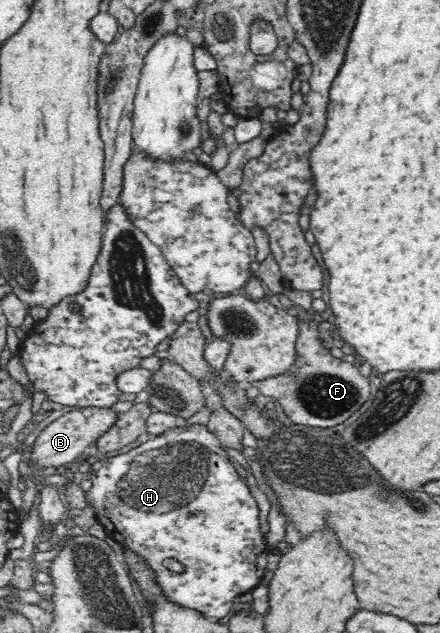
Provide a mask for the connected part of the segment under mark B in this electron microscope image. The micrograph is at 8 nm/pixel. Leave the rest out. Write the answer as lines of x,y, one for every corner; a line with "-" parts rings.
81,408
75,409
70,413
64,414
58,419
50,422
33,442
32,449
29,451
29,468
37,470
45,468
57,468
67,463
72,463
81,455
91,443
95,443
98,437
101,437
117,419
118,415
111,413
107,408

